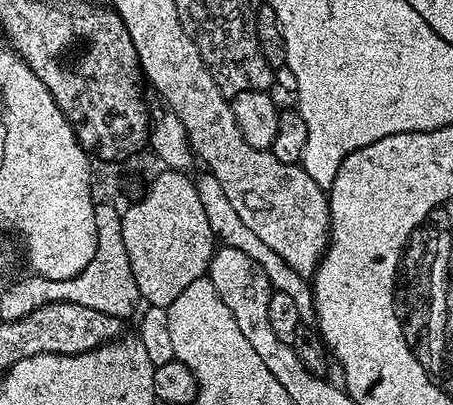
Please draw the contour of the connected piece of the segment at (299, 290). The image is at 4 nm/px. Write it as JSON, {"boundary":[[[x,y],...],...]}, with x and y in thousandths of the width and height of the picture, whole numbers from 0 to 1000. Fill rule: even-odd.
{"boundary":[[[453,422],[444,427],[444,435],[433,435],[428,449],[435,481],[439,481],[472,583],[499,612],[539,620],[541,630],[550,630],[554,642],[570,649],[585,669],[600,716],[631,723],[638,733],[645,733],[658,758],[662,785],[673,793],[689,790],[693,785],[693,743],[687,733],[684,701],[675,694],[675,686],[667,677],[647,669],[598,610],[589,610],[585,600],[578,600],[576,590],[561,580],[550,560],[541,558],[541,551],[532,546],[532,536],[523,531],[523,521],[514,514],[510,496],[506,496],[506,486],[490,469],[488,452],[481,449],[477,435]]]}

